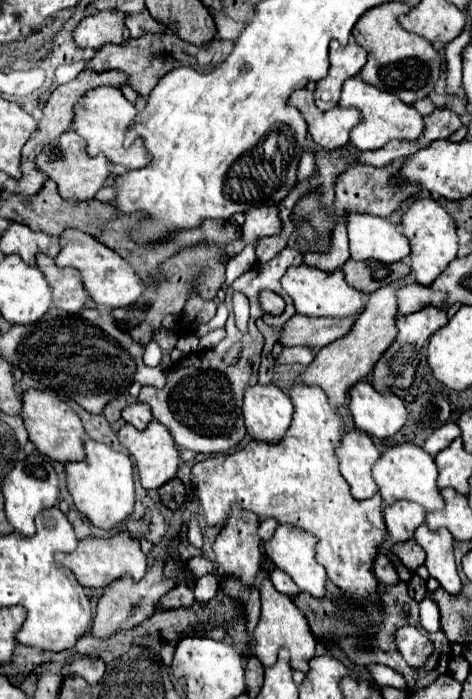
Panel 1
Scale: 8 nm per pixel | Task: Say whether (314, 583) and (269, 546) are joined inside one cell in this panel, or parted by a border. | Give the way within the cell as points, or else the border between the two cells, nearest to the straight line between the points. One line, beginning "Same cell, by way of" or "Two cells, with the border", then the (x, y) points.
Same cell, by way of (299, 553)

